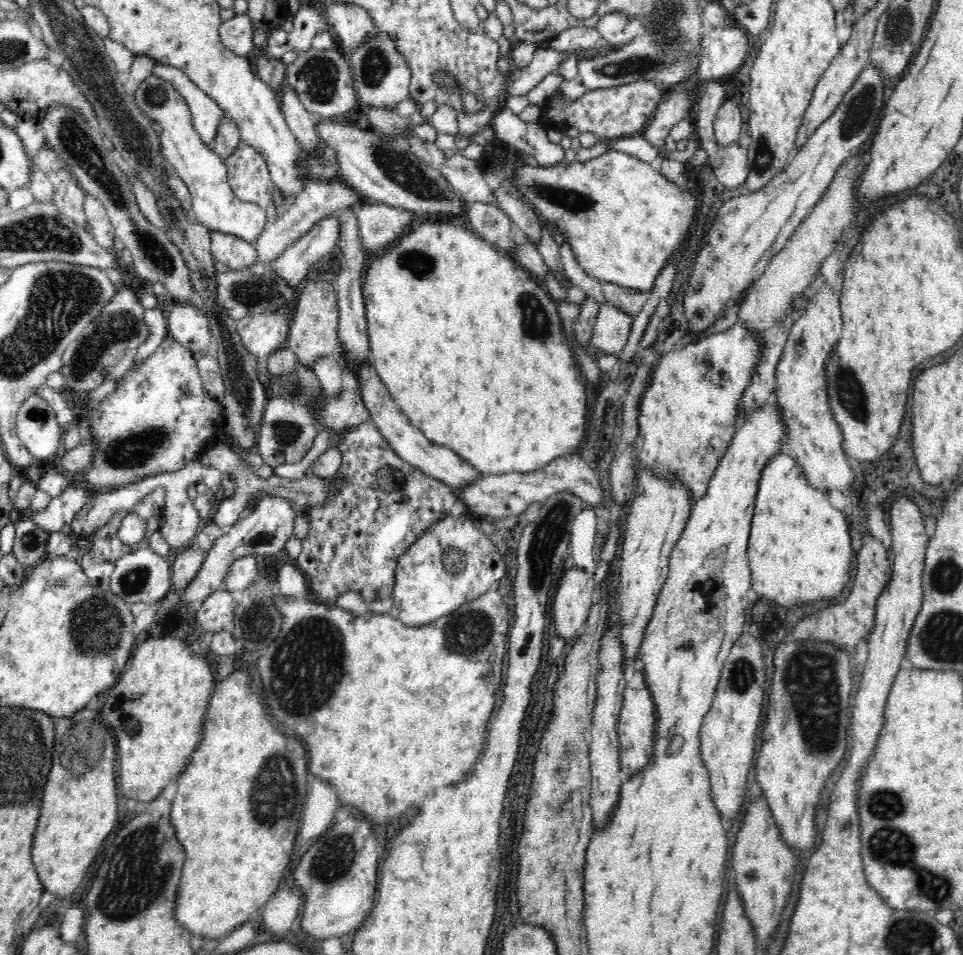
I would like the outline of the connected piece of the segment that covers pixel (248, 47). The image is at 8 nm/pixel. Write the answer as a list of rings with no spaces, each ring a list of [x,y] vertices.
[[[237,14],[224,21],[219,26],[219,35],[222,44],[238,56],[247,58],[248,51],[253,51],[253,23],[248,14]]]

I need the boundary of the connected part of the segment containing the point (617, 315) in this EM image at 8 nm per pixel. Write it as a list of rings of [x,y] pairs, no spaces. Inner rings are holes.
[[[606,302],[600,304],[600,312],[594,325],[591,343],[606,355],[616,355],[624,348],[630,334],[633,318]]]

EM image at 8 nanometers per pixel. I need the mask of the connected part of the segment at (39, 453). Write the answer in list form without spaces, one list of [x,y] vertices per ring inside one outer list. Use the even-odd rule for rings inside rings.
[[[30,396],[17,412],[16,434],[36,461],[61,455],[65,430],[56,421],[54,410],[41,397]]]

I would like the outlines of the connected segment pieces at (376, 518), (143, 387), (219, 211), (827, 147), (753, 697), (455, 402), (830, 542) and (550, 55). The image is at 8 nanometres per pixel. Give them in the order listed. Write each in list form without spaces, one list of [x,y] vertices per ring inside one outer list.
[[[364,422],[346,431],[338,450],[342,452],[342,466],[338,472],[344,474],[350,484],[344,486],[328,506],[304,511],[308,519],[308,532],[304,532],[304,539],[301,540],[301,556],[292,561],[292,566],[306,575],[310,588],[308,596],[316,602],[333,604],[336,598],[349,591],[357,591],[369,603],[382,597],[389,600],[395,585],[394,572],[399,557],[426,528],[431,528],[448,512],[460,510],[459,499],[445,482],[424,474],[402,460],[372,423]]]
[[[167,336],[151,356],[140,364],[134,362],[90,419],[94,445],[90,466],[46,510],[35,513],[32,522],[46,532],[58,532],[72,522],[90,496],[102,497],[148,476],[182,470],[189,462],[200,460],[221,437],[225,440],[224,412],[206,392],[194,353]]]
[[[150,76],[136,89],[136,105],[156,124],[160,136],[162,153],[166,162],[188,187],[191,200],[191,214],[198,223],[209,231],[232,234],[246,242],[254,243],[267,225],[267,214],[260,205],[252,201],[238,199],[232,193],[228,182],[227,166],[220,156],[205,146],[192,125],[192,116],[187,106],[171,82]]]
[[[872,64],[866,65],[860,72],[856,84],[853,84],[852,88],[846,92],[846,96],[836,112],[833,112],[828,120],[824,120],[812,132],[812,136],[809,136],[804,148],[791,156],[784,170],[780,170],[769,184],[758,191],[750,192],[747,196],[739,193],[729,194],[726,204],[718,210],[716,220],[710,226],[708,246],[704,246],[696,258],[696,264],[694,264],[692,276],[690,276],[690,284],[688,284],[688,290],[684,296],[684,312],[686,312],[686,318],[690,320],[694,332],[702,332],[710,324],[714,324],[722,316],[722,310],[728,306],[728,302],[738,298],[738,294],[750,286],[750,282],[764,274],[764,271],[767,270],[766,262],[784,248],[796,228],[812,215],[816,203],[829,187],[832,177],[836,174],[836,169],[840,168],[843,160],[874,136],[885,104],[884,80],[883,74],[876,67],[872,67]]]
[[[752,633],[741,634],[734,643],[712,700],[712,706],[700,724],[700,759],[708,769],[710,795],[725,826],[740,816],[741,804],[746,796],[746,778],[750,774],[754,752],[756,752],[757,732],[763,715],[764,682],[766,667],[762,648]]]
[[[441,220],[422,222],[422,226],[418,226],[418,228],[412,230],[410,234],[400,236],[399,240],[396,240],[396,244],[388,248],[386,252],[378,255],[378,258],[374,258],[374,260],[368,262],[368,270],[364,270],[363,287],[361,290],[363,290],[367,333],[370,339],[370,354],[368,357],[370,363],[374,365],[374,369],[376,369],[377,375],[381,378],[381,382],[385,384],[385,387],[389,390],[389,395],[395,400],[400,410],[411,420],[413,425],[416,425],[416,428],[419,428],[420,431],[423,432],[423,435],[427,437],[429,441],[434,441],[436,444],[448,447],[448,449],[454,451],[462,461],[468,463],[468,465],[472,465],[480,475],[534,472],[535,470],[544,468],[549,462],[552,462],[554,458],[558,458],[558,456],[564,456],[564,454],[572,455],[572,452],[580,447],[584,436],[584,428],[586,428],[586,392],[584,391],[586,386],[584,385],[584,380],[582,380],[582,374],[580,374],[580,366],[575,358],[570,339],[563,330],[557,303],[554,299],[550,299],[548,291],[542,290],[542,286],[538,286],[538,282],[532,282],[532,280],[530,280],[530,272],[516,262],[514,258],[511,256],[506,258],[506,253],[500,251],[500,249],[492,243],[482,239],[465,225],[445,226],[445,222]]]
[[[778,453],[763,468],[752,517],[747,546],[747,562],[751,572],[755,599],[765,598],[782,608],[795,609],[816,601],[833,601],[848,588],[849,570],[852,570],[852,541],[846,520],[828,501],[827,493],[809,484],[804,470],[792,454]]]
[[[537,48],[532,62],[521,69],[511,69],[507,75],[506,94],[510,96],[525,96],[534,89],[548,74],[557,73],[561,62],[570,56],[578,56],[575,50],[554,50],[550,48]]]

